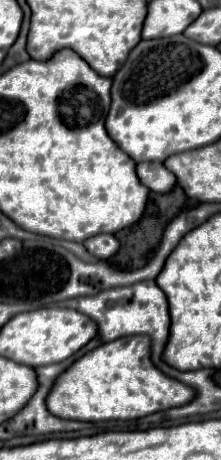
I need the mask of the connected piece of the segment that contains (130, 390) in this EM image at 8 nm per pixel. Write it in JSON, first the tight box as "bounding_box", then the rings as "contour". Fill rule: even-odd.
{"bounding_box":[46,336,192,420],"contour":[[[130,336],[100,344],[64,370],[46,396],[46,408],[50,414],[68,420],[138,420],[158,410],[182,406],[192,398],[190,386],[156,370],[150,360],[148,336]]]}

